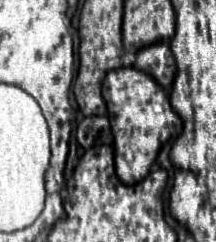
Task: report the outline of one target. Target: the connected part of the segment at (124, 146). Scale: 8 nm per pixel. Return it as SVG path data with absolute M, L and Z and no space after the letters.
M136 68L110 70L102 82L104 100L108 106L108 118L114 134L114 162L116 174L124 184L140 182L158 156L162 146L162 130L180 130L182 120L170 106L170 100L162 86L148 74Z

